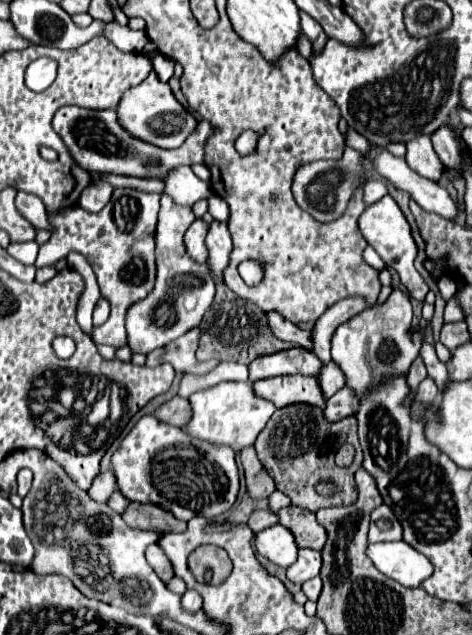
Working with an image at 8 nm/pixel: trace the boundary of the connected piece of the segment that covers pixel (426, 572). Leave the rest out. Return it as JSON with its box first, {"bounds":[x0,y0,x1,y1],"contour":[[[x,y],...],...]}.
{"bounds":[367,542,433,588],"contour":[[[403,542],[369,544],[367,556],[379,572],[409,588],[419,586],[433,572],[431,562],[415,548]]]}

